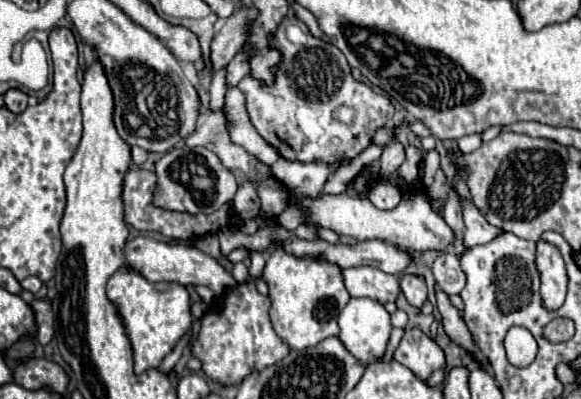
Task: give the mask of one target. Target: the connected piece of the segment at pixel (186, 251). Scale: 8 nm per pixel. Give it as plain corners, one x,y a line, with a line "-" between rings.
137,236
125,244
125,264
141,272
149,282
177,282
183,286
203,284
209,286
217,296
237,286
233,276
215,258
203,254
201,250
185,244
167,244
163,240
149,238
149,236

